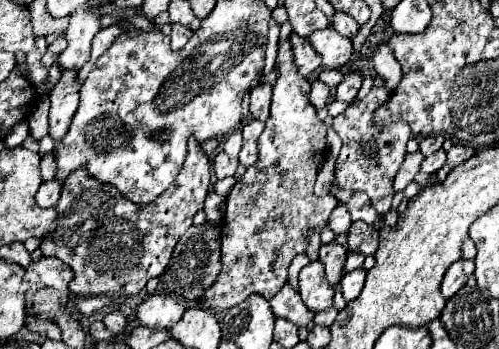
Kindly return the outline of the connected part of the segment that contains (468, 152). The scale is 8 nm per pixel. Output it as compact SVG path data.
M453 144L453 146L449 148L449 152L447 152L447 162L445 162L443 168L437 172L437 180L443 182L455 166L459 166L459 164L465 162L465 160L469 160L471 156L475 156L475 148L461 146L461 144Z

